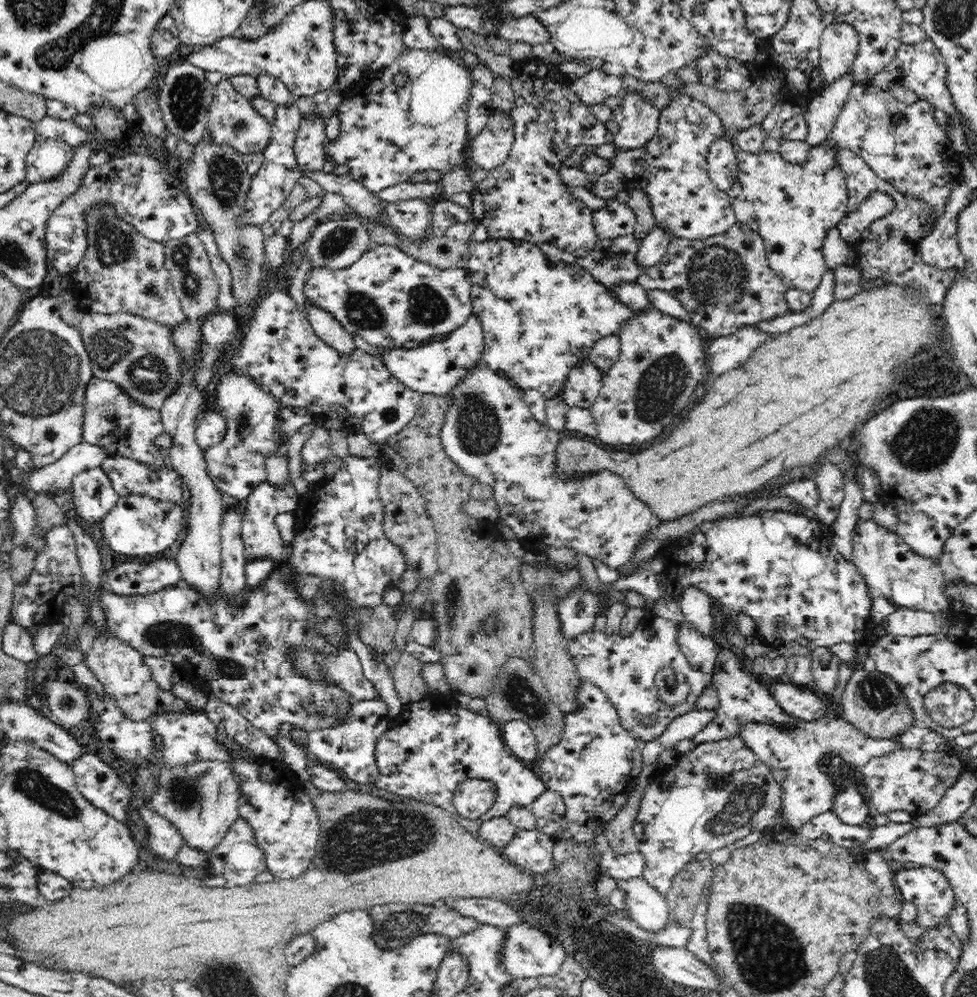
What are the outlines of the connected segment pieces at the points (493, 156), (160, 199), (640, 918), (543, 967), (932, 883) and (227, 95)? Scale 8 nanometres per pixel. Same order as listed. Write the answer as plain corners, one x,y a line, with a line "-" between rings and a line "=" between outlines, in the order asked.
492,114
487,125
471,137
469,142
471,168
491,171
499,167
508,158
512,140
511,119
=
110,156
109,160
101,166
89,165
86,172
80,176
76,192
66,196
61,204
50,214
47,222
47,255
49,264
59,273
72,274
75,268
84,260
88,248
88,212
94,210
111,210
114,219
118,219
130,227
134,227
138,234
162,246
167,242
180,240
185,236
198,233
199,226
194,214
193,205
187,193
180,188
178,178
168,176
160,164
148,156
=
643,876
616,880
617,890
625,897
626,914
646,930
657,932
665,929
669,912
665,896
658,888
650,885
=
521,923
505,930
497,959
497,967
510,980
519,981
528,977
552,975
564,963
567,953
562,944
546,931
530,925
=
911,867
894,874
893,881
899,897
917,906
916,920
920,926
928,928
933,924
947,923
955,897
942,873
930,867
=
222,76
222,79
214,84
214,94
208,111
207,127
214,131
214,137
219,142
230,142
241,153
263,152
271,137
271,123
258,114
258,111
252,106
251,99
242,96
231,83
231,78

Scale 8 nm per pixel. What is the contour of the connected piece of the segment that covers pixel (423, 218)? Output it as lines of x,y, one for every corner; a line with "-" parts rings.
414,198
382,201
385,222
403,236
420,241
430,220
431,209
426,202

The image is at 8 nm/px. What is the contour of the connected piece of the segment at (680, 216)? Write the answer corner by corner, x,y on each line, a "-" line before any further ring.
682,95
674,98
666,108
659,111
659,126
654,138
645,147
636,150
620,151
616,148
617,155
611,159
611,171
599,176
591,191
602,198
608,198
616,196
620,191
644,189
650,195
657,222
663,223
676,237
705,239
722,234
737,223
737,218
732,211
728,195
718,193
705,170
708,144
716,133
717,123
716,114
700,102

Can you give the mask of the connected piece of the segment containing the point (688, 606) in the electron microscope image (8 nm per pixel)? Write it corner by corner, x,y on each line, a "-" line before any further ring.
686,584
679,591
678,606
681,608
685,620
695,626
702,634
708,635
714,625
714,617
710,610
710,597
701,588
693,584

